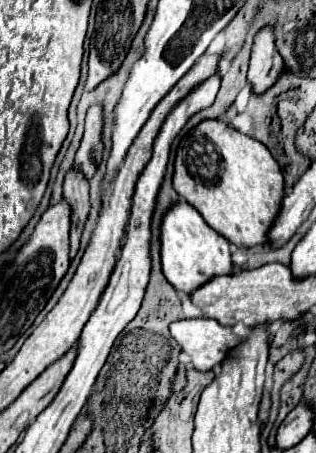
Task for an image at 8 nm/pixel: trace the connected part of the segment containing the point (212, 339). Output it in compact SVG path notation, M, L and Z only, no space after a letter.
M203 318L173 322L171 336L181 344L183 352L191 356L191 364L201 372L219 366L227 354L241 344L241 338L235 336L231 328Z

